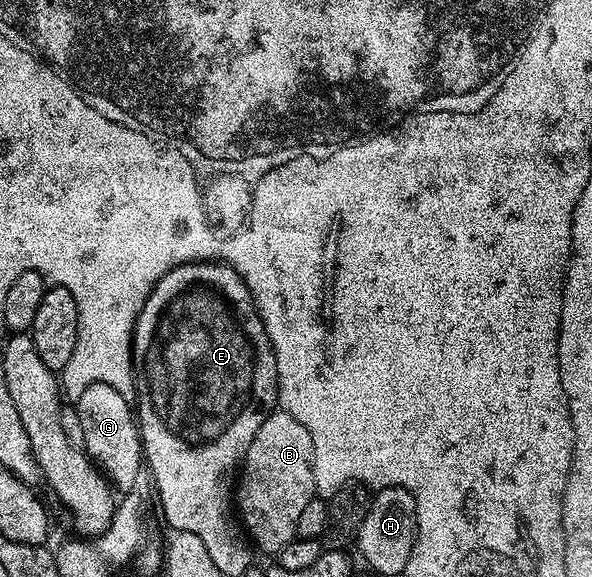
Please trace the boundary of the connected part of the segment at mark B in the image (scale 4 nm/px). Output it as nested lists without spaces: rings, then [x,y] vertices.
[[[275,409],[271,411],[270,416],[266,418],[264,425],[260,425],[260,429],[256,429],[256,437],[252,437],[252,445],[248,445],[248,453],[240,464],[240,478],[236,483],[236,515],[251,544],[253,544],[257,550],[259,547],[260,550],[267,551],[267,553],[270,554],[270,557],[277,556],[279,551],[284,549],[289,542],[296,538],[296,520],[300,518],[300,513],[304,510],[304,505],[308,505],[308,501],[315,498],[315,495],[312,437],[308,433],[308,429],[304,429],[304,425],[300,425],[300,421],[296,421],[296,417],[292,417],[287,411]]]

